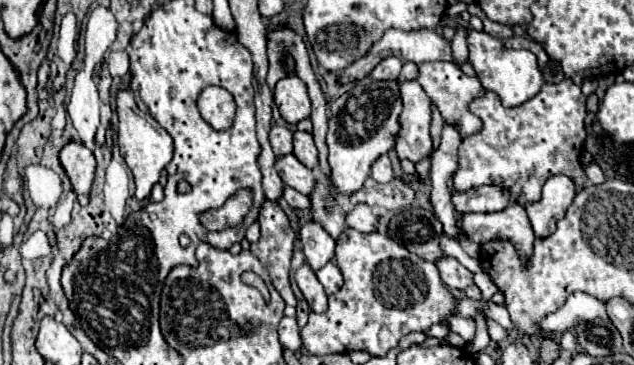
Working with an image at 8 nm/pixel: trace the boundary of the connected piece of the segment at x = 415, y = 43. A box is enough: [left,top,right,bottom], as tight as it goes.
[339,28,455,84]

